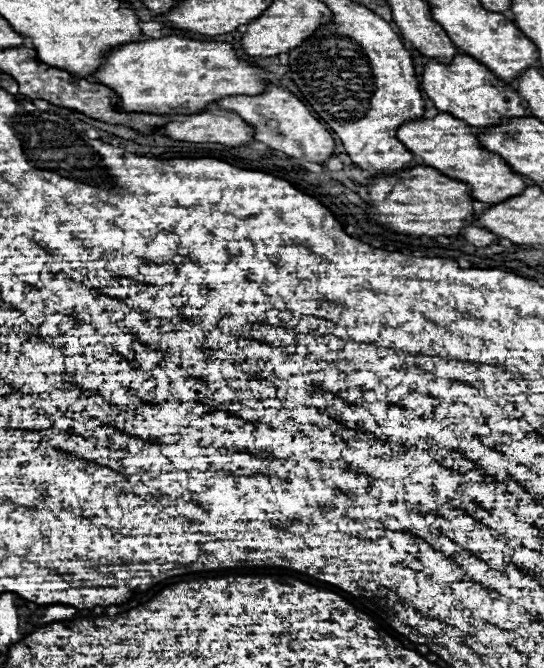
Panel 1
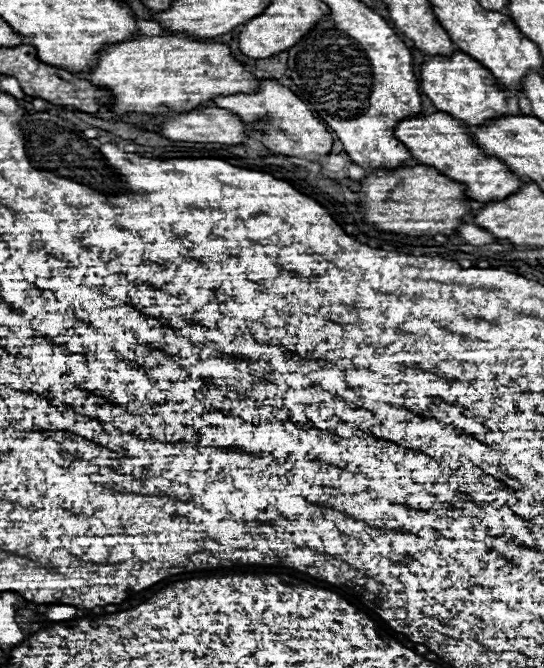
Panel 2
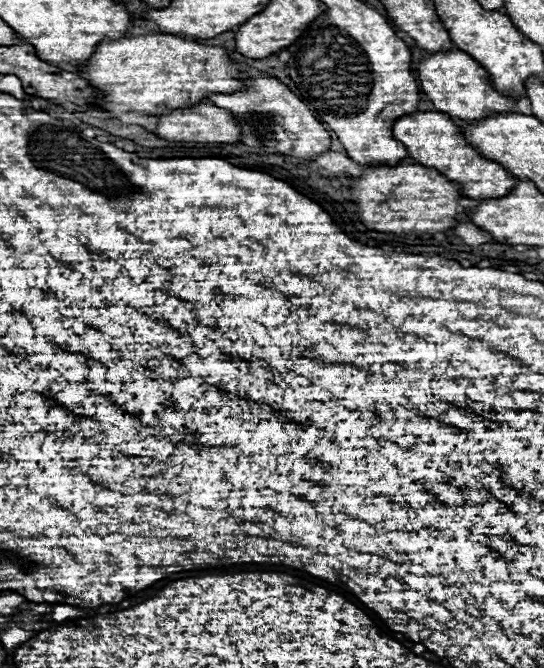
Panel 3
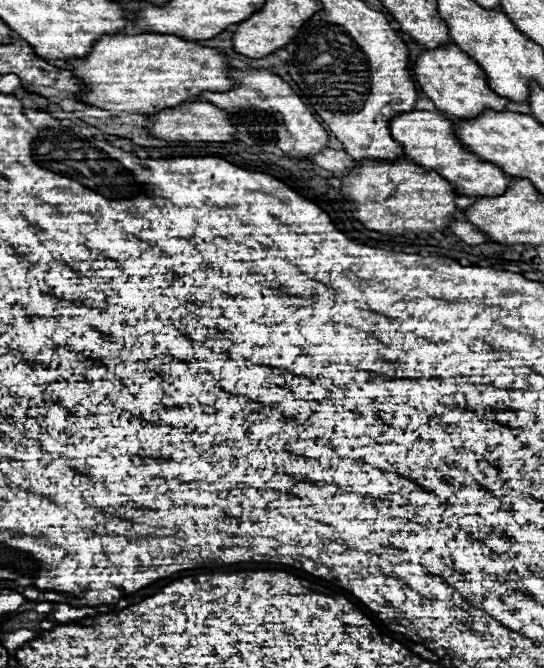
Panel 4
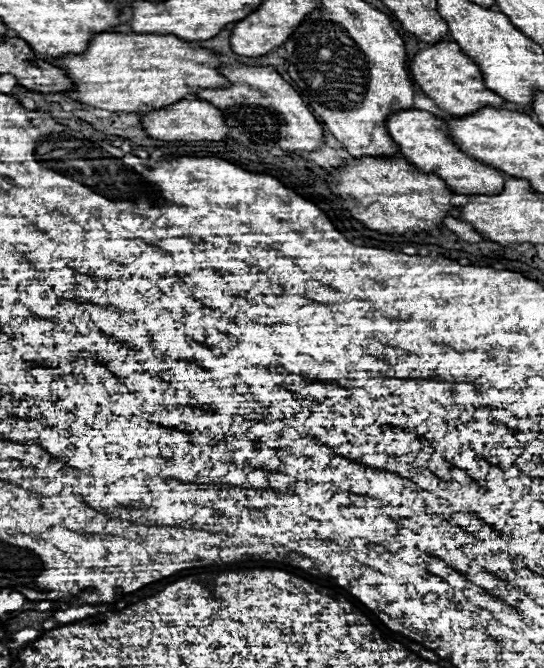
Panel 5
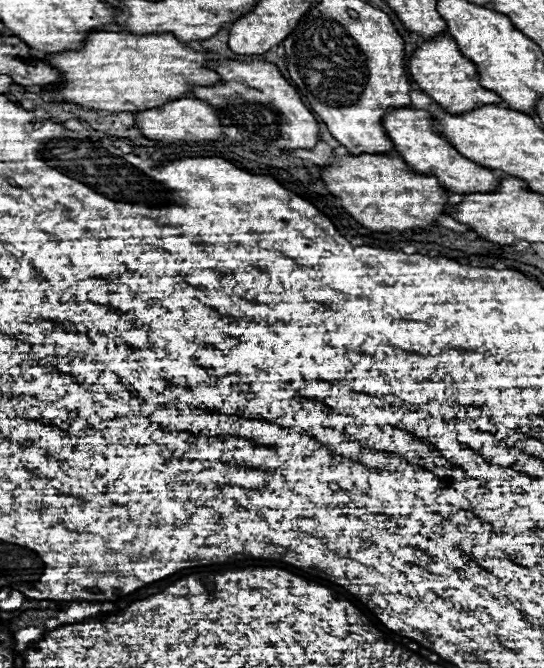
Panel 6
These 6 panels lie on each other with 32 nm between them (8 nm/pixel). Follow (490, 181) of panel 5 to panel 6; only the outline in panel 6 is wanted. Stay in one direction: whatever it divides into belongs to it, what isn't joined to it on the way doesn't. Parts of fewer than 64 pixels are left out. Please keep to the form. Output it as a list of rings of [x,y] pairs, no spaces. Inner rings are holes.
[[[398,108],[388,112],[384,118],[384,128],[390,140],[396,146],[396,152],[406,160],[408,168],[426,174],[426,176],[436,176],[438,182],[454,194],[468,194],[468,192],[490,192],[496,188],[500,182],[500,176],[484,166],[478,166],[458,154],[452,144],[448,144],[440,134],[432,130],[432,118],[426,110],[412,110],[412,108]]]

